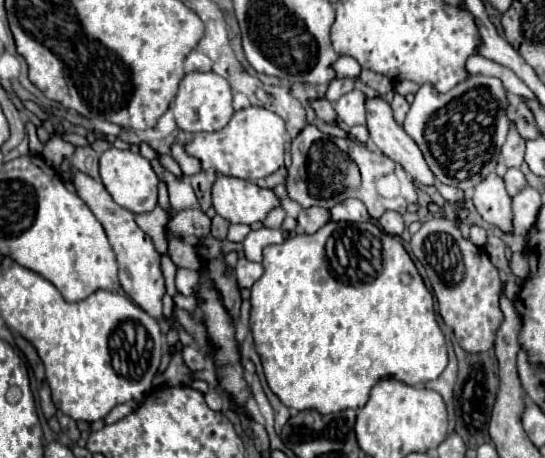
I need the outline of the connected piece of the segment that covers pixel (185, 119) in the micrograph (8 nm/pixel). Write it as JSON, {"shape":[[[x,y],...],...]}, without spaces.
{"shape":[[[213,71],[203,73],[187,73],[179,85],[177,97],[173,101],[173,113],[177,127],[187,133],[201,133],[201,131],[219,131],[225,127],[233,115],[231,107],[231,87],[227,79]]]}

